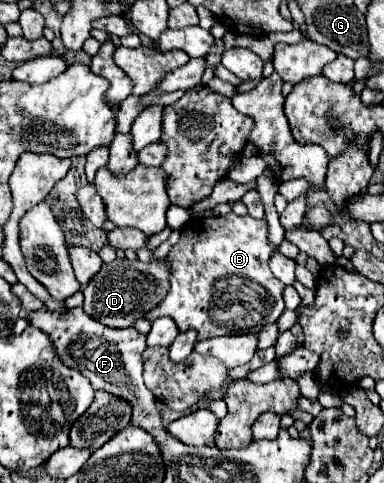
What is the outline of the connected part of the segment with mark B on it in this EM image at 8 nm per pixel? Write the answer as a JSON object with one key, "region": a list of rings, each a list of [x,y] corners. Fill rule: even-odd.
{"region":[[[227,213],[189,221],[167,255],[171,261],[171,289],[145,319],[153,321],[167,315],[177,323],[179,331],[195,329],[199,339],[259,333],[267,323],[275,323],[285,309],[281,297],[285,285],[281,285],[269,269],[273,251],[275,247],[267,239],[265,219],[259,221],[249,215],[239,217]]]}

